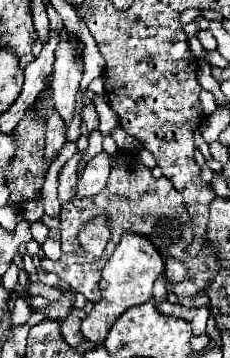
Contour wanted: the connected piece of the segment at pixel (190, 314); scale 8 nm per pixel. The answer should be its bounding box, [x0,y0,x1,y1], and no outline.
[158,302,210,336]

